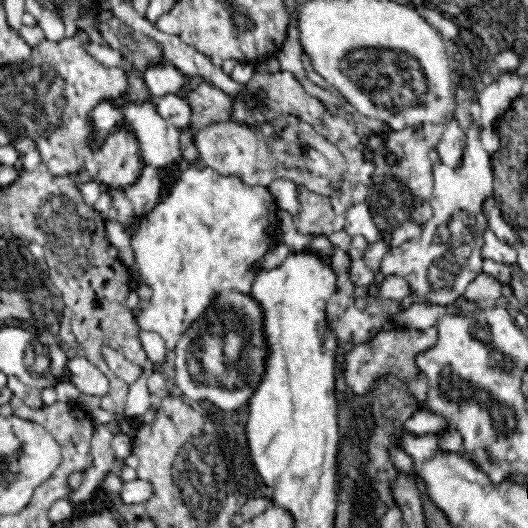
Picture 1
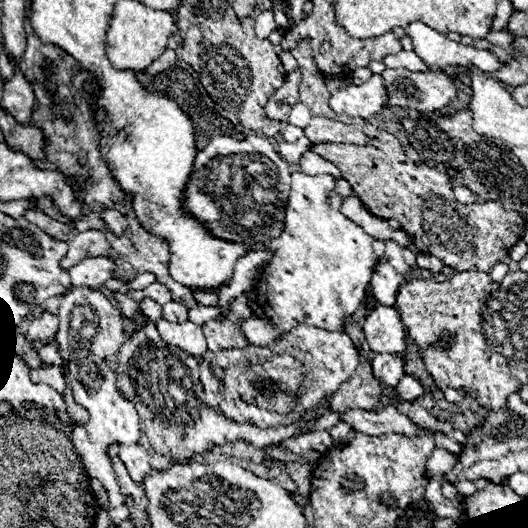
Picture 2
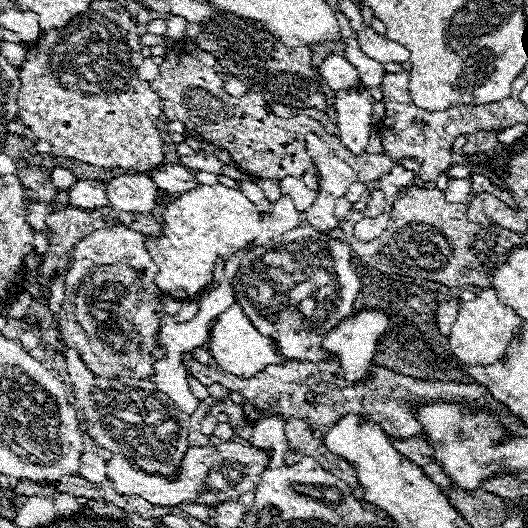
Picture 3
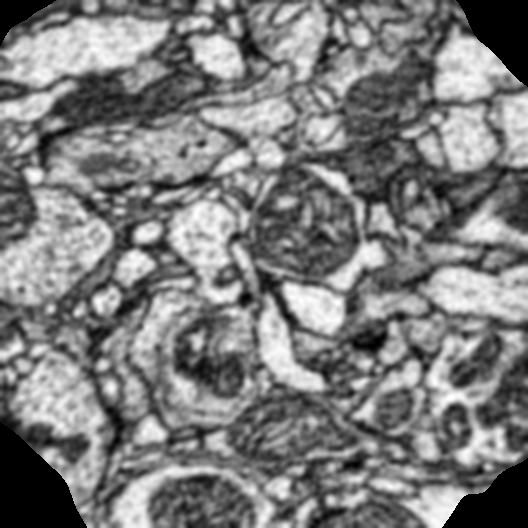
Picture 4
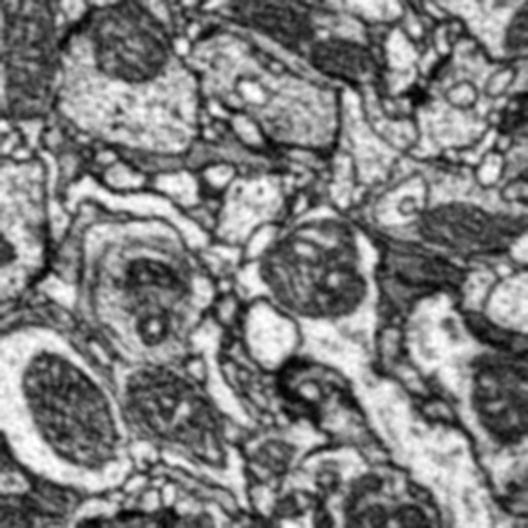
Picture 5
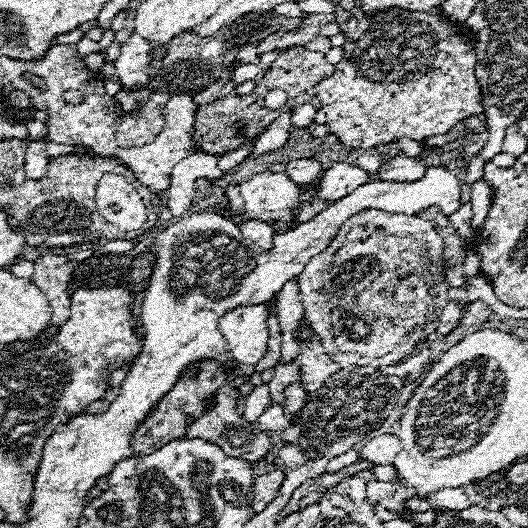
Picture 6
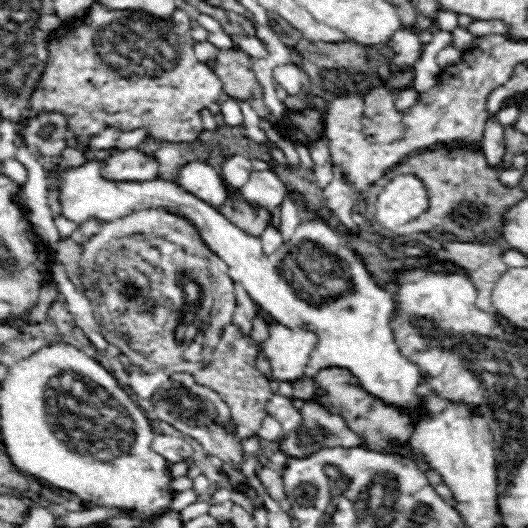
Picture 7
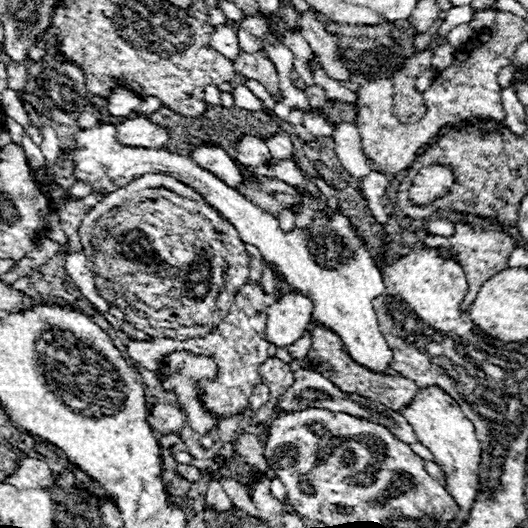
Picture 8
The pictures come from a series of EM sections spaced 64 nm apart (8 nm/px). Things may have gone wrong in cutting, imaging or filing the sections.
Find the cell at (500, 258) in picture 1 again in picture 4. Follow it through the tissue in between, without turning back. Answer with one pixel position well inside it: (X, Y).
(390, 486)

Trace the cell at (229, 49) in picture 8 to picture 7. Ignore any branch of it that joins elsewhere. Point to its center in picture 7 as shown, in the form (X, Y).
(204, 51)

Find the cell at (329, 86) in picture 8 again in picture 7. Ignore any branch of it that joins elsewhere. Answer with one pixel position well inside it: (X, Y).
(289, 77)

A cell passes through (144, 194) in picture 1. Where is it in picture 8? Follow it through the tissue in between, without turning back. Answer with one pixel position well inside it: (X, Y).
(251, 150)

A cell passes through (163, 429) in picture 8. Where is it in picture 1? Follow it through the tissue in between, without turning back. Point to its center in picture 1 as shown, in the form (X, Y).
(450, 147)

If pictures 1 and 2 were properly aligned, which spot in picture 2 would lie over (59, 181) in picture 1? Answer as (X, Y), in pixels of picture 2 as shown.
(469, 268)

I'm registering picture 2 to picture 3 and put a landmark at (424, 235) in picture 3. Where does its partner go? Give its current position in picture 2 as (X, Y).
(239, 66)

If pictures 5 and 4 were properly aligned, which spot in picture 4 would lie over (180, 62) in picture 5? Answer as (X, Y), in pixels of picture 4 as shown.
(47, 186)

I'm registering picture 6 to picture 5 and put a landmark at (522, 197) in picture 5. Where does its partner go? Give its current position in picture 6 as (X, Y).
(2, 189)

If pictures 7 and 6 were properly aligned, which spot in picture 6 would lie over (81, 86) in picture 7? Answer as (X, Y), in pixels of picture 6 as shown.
(443, 86)

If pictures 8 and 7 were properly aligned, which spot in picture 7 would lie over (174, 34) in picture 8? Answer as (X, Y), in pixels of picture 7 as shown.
(163, 54)

